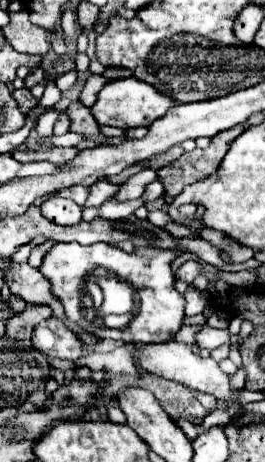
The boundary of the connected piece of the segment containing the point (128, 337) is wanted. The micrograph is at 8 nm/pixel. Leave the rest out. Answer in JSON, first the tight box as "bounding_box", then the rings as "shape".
{"bounding_box":[40,242,184,344],"shape":[[[68,242],[68,244],[54,244],[54,248],[44,256],[42,260],[42,266],[40,266],[40,272],[50,280],[52,284],[52,292],[56,294],[56,298],[62,302],[64,306],[64,312],[66,312],[66,318],[68,318],[68,308],[72,310],[72,300],[80,300],[84,290],[86,290],[86,278],[90,274],[90,270],[94,268],[106,268],[110,272],[114,272],[116,276],[124,278],[126,282],[130,284],[136,284],[138,282],[138,296],[140,296],[140,308],[138,308],[138,314],[130,320],[128,326],[120,328],[120,330],[110,330],[110,328],[102,328],[102,326],[90,326],[86,330],[90,330],[92,334],[100,336],[100,338],[112,338],[112,340],[122,340],[124,344],[154,344],[154,342],[164,342],[164,340],[170,340],[174,338],[174,334],[180,330],[182,326],[182,318],[184,318],[184,296],[176,292],[174,288],[174,274],[170,270],[170,262],[176,258],[176,252],[174,250],[158,250],[158,248],[136,248],[136,254],[126,254],[124,250],[116,248],[116,246],[110,246],[110,244],[104,244],[104,242],[96,242],[96,244],[90,244],[90,246],[82,246],[78,242]]]}

